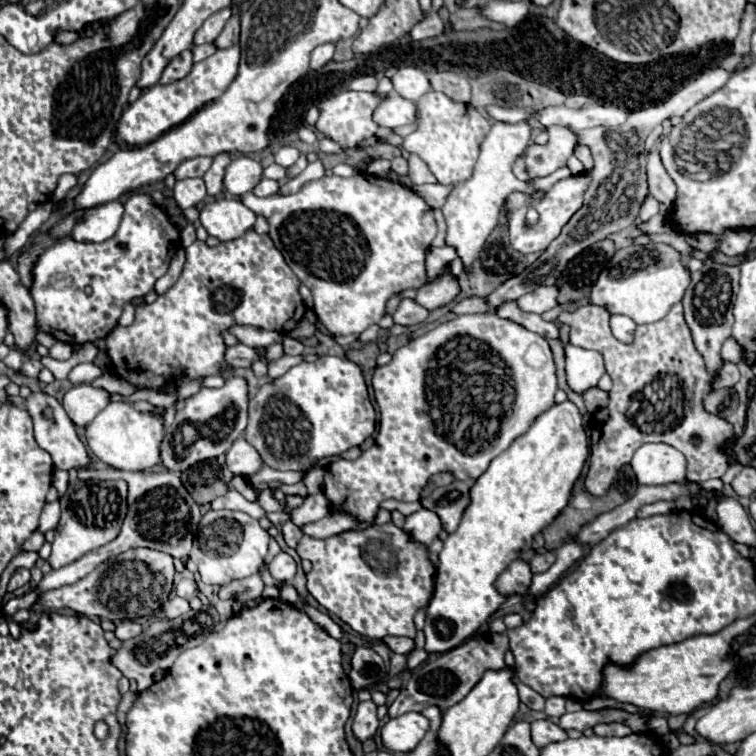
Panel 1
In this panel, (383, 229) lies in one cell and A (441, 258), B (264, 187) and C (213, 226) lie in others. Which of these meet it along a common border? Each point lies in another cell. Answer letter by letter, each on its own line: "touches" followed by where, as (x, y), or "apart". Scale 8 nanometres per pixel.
A: touches (425, 264)
B: touches (263, 197)
C: touches (247, 207)

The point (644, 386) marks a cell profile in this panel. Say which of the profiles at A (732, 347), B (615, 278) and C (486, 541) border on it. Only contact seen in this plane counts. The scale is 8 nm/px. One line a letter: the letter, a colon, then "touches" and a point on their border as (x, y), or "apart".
A: touches (731, 361)
B: touches (659, 319)
C: touches (589, 446)

